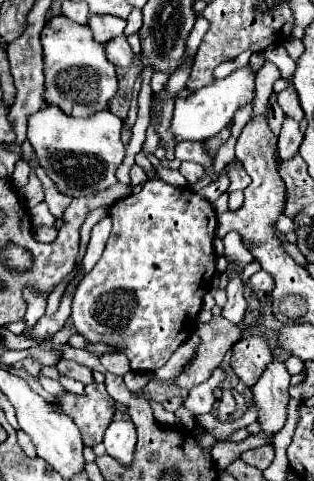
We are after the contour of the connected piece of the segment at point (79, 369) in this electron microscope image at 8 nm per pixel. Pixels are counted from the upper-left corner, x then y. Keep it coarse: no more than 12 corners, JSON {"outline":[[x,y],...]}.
{"outline":[[72,360],[57,364],[60,375],[83,384],[93,382],[91,370]]}

